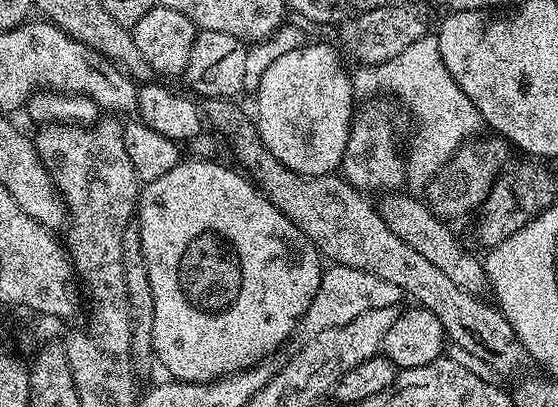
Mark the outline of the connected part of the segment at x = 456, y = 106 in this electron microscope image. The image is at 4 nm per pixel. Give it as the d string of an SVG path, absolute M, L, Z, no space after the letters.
M437 37L420 38L408 45L395 59L358 71L358 76L356 74L353 79L355 91L367 90L370 96L374 96L377 90L387 90L395 94L414 117L414 139L410 142L410 151L407 149L404 154L407 183L422 184L433 178L463 142L473 139L476 130L483 129L483 120L472 100L464 96L456 80L452 80L448 68L444 68Z

